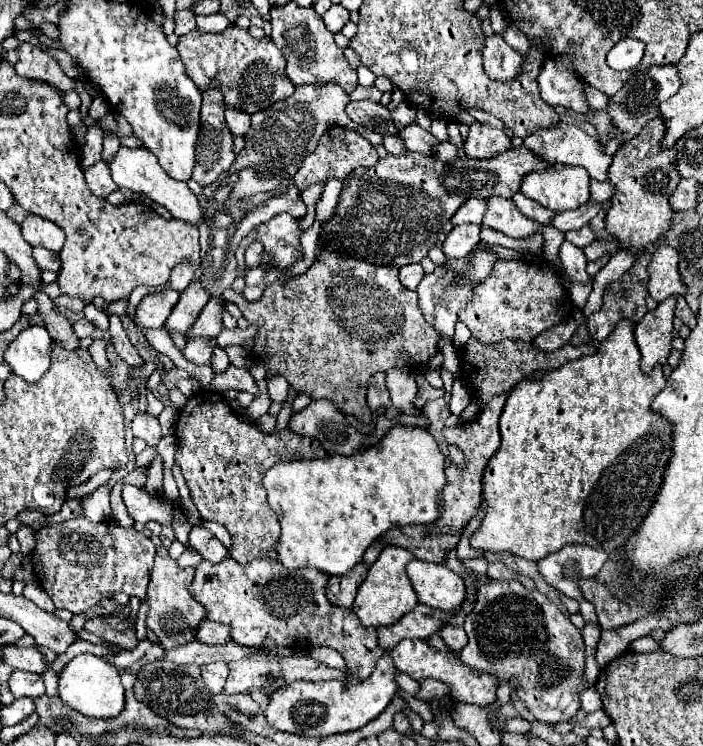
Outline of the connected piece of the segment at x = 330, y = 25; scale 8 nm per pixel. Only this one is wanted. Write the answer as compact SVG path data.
M334 4L334 6L330 6L330 10L322 16L322 20L324 20L324 24L326 24L326 28L328 28L330 32L340 32L342 26L344 26L350 18L348 18L348 10L346 10L344 6Z

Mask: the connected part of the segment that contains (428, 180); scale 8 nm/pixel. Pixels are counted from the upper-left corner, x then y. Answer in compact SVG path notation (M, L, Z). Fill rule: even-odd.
M526 146L510 148L486 160L462 158L452 164L412 150L400 156L388 154L368 170L358 168L348 176L348 198L340 198L346 208L334 210L318 236L316 248L330 248L338 256L354 256L356 260L396 268L420 262L436 244L442 226L470 196L512 198L528 172L544 168L548 168L548 162L542 164Z

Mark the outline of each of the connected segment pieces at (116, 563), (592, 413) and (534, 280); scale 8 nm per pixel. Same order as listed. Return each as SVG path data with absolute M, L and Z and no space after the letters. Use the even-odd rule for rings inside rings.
M78 516L74 520L40 528L36 532L36 548L32 552L32 562L34 574L40 580L42 588L48 592L48 596L52 598L54 606L70 610L72 614L80 614L90 610L92 606L98 606L104 598L112 598L118 592L126 592L130 598L136 596L140 602L146 600L146 586L150 580L154 554L156 546L142 532L136 532L134 528L122 528L114 520L94 524L84 516Z
M620 320L620 324L614 328L614 332L600 342L598 352L592 356L582 356L574 362L566 362L564 366L546 372L542 378L536 380L522 380L514 386L514 390L510 392L502 416L500 416L500 436L502 436L502 446L500 450L490 458L486 472L484 472L484 490L482 490L482 498L488 504L486 516L482 520L482 526L476 534L472 534L470 544L472 548L478 550L492 550L492 552L512 552L516 556L522 556L526 560L542 560L552 552L558 552L562 546L566 544L588 544L592 548L600 548L608 554L614 554L618 548L622 548L626 544L626 540L630 540L630 536L634 536L642 524L642 520L648 516L658 488L662 484L662 476L664 476L664 468L670 462L672 456L672 426L670 420L666 420L662 414L656 414L650 408L650 402L654 400L654 396L664 388L666 378L662 374L662 366L654 368L650 374L644 374L640 370L640 352L638 346L634 344L634 322L632 320Z
M498 260L492 276L476 290L476 298L458 314L472 336L484 344L500 340L534 340L540 332L562 324L572 314L572 300L558 282L554 268L546 264L526 264ZM538 332L538 334L536 334Z

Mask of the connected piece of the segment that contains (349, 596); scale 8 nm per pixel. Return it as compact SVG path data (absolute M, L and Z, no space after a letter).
M358 562L346 576L330 576L328 586L326 586L326 598L340 606L340 608L350 608L356 596L356 588L368 574L368 564Z

